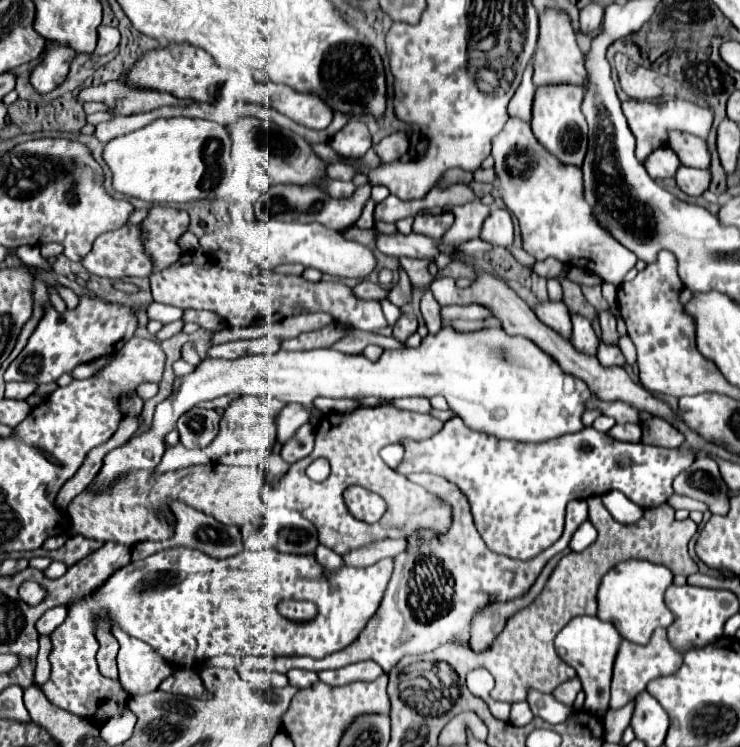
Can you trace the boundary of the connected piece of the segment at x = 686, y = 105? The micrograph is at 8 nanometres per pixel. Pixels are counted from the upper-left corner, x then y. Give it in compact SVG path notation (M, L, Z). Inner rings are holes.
M627 100L621 106L623 106L623 114L629 122L629 128L637 140L637 160L639 162L645 162L653 150L667 146L671 130L689 132L689 134L695 134L695 136L701 136L707 140L707 136L711 132L711 124L713 124L713 112L709 108L701 108L687 100L667 100L661 104Z

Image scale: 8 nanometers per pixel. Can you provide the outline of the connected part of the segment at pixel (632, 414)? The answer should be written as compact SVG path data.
M593 396L591 408L601 408L603 414L615 418L619 424L621 422L639 422L637 420L637 410L631 408L629 404L619 404L619 402L615 402L615 404L601 404L601 400L595 400L595 396Z

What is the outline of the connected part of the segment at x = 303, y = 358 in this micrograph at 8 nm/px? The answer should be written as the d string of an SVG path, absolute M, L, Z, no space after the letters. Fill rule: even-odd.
M441 328L437 336L429 334L423 338L419 348L385 350L377 362L369 362L361 354L353 356L327 348L307 352L279 350L277 354L241 356L235 360L207 358L201 360L191 374L173 380L173 392L156 407L153 424L127 444L111 450L87 490L101 494L119 484L129 472L155 468L165 452L165 436L175 428L181 414L199 402L225 394L269 396L281 402L299 402L309 408L313 408L315 396L431 398L439 394L469 428L519 444L539 444L571 432L581 432L585 428L581 416L591 400L587 384L583 384L583 380L577 384L573 376L565 374L559 364L531 340L507 336L503 330L495 328L469 334Z

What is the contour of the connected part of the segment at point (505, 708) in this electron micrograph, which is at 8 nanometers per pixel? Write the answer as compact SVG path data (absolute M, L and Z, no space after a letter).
M487 700L489 702L489 708L491 708L491 714L495 716L495 718L499 718L499 720L509 720L509 710L511 710L511 704L507 704L507 702L495 702L495 700Z

